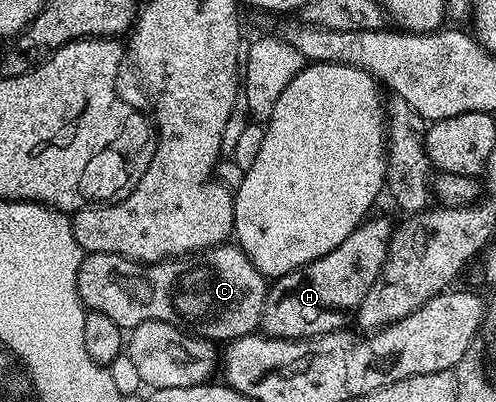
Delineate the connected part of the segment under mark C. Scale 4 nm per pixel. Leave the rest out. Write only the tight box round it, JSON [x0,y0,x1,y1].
[77,242,267,342]

